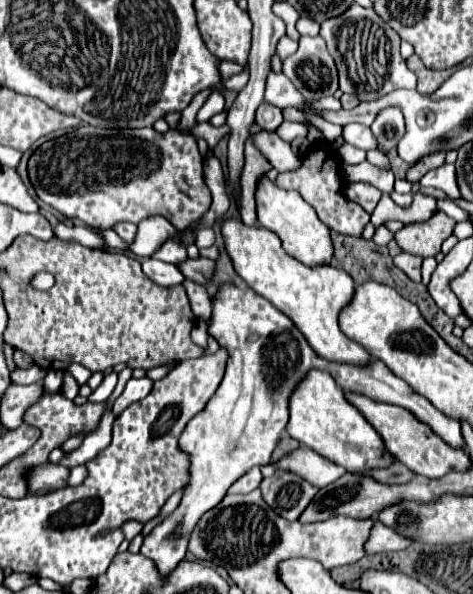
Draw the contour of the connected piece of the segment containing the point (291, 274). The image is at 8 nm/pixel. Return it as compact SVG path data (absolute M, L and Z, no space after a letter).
M226 219L222 223L222 237L236 273L248 287L288 315L320 357L354 365L366 365L370 361L366 349L346 337L338 325L340 309L350 303L354 293L354 281L344 269L332 265L308 267L282 249L278 235L260 225L248 227L240 219Z

